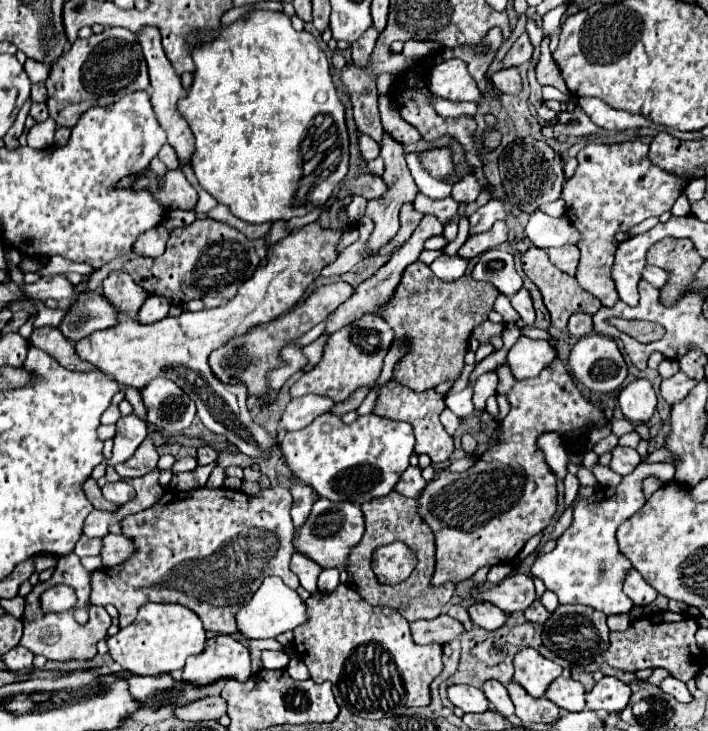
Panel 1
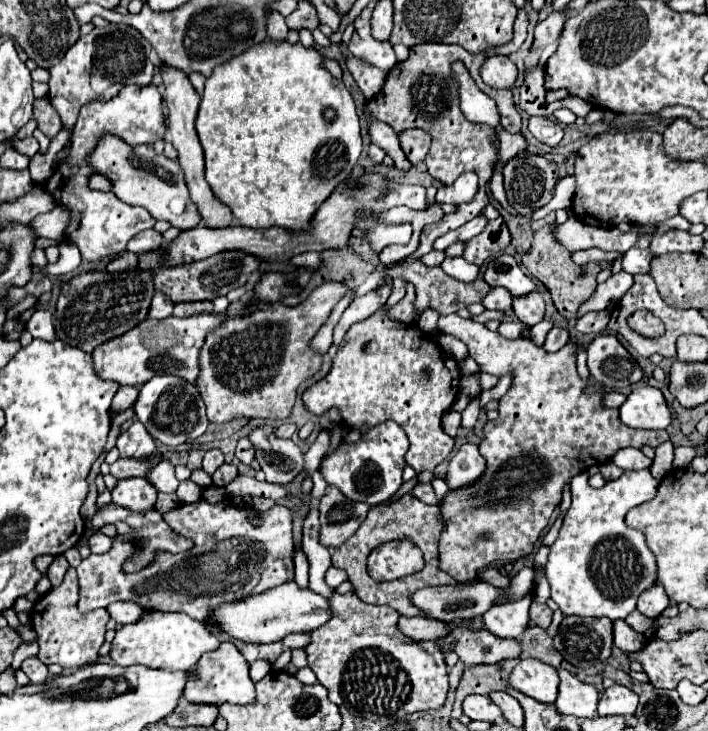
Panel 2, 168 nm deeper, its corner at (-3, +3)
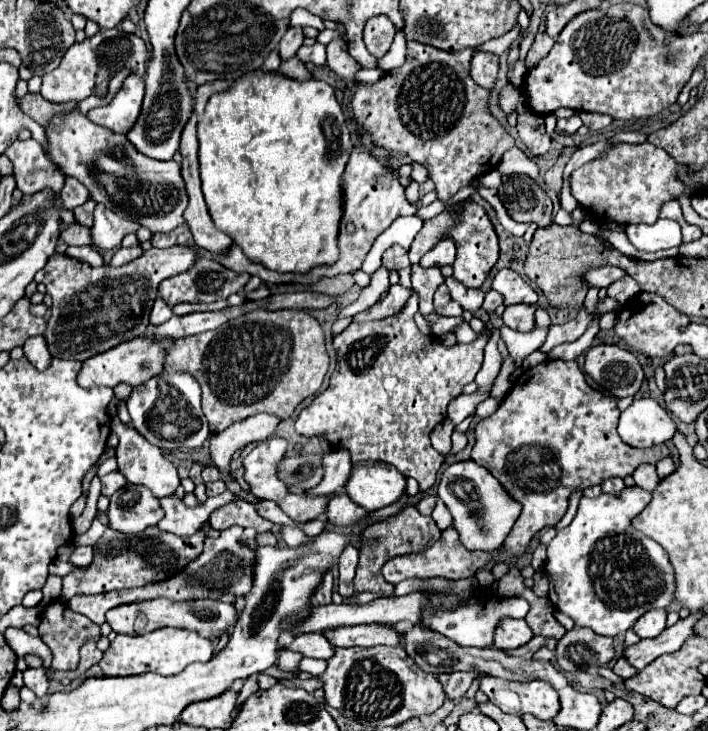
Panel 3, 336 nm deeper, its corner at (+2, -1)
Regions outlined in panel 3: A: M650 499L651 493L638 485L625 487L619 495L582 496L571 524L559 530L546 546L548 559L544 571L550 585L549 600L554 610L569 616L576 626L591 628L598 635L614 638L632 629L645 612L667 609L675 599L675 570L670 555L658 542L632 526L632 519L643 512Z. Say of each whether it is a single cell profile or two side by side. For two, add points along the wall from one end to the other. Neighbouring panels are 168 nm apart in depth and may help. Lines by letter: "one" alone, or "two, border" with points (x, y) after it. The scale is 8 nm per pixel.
A: one

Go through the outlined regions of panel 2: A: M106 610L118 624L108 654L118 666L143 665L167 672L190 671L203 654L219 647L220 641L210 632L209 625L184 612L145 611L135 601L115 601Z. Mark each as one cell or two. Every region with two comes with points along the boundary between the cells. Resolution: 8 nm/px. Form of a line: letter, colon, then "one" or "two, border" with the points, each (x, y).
A: two, border (146, 611), (139, 619), (118, 627)

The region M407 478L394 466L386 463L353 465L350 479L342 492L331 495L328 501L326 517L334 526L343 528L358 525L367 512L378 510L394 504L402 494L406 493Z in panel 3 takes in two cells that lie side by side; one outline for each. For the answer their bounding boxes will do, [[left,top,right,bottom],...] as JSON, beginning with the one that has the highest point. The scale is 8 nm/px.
[[344,463,407,512],[325,491,367,529]]

